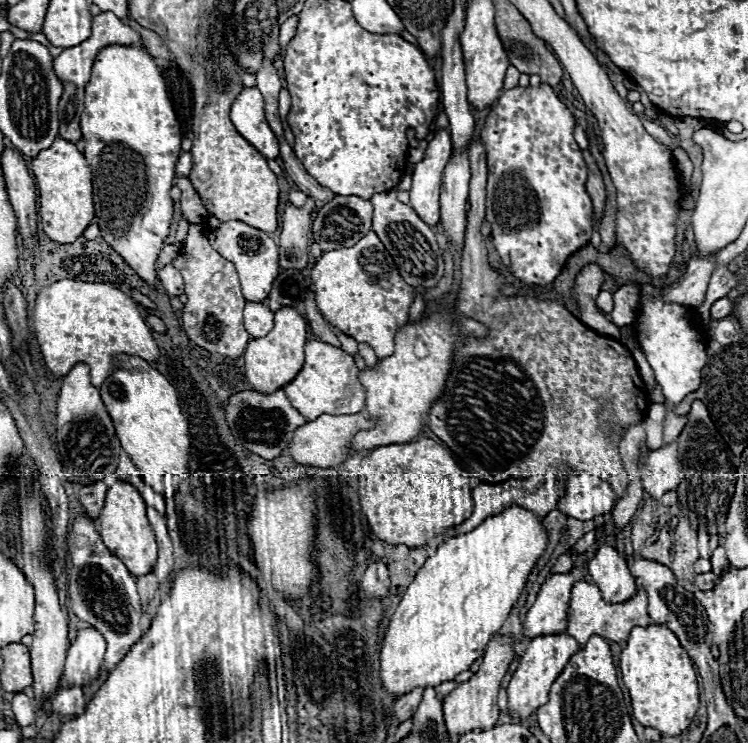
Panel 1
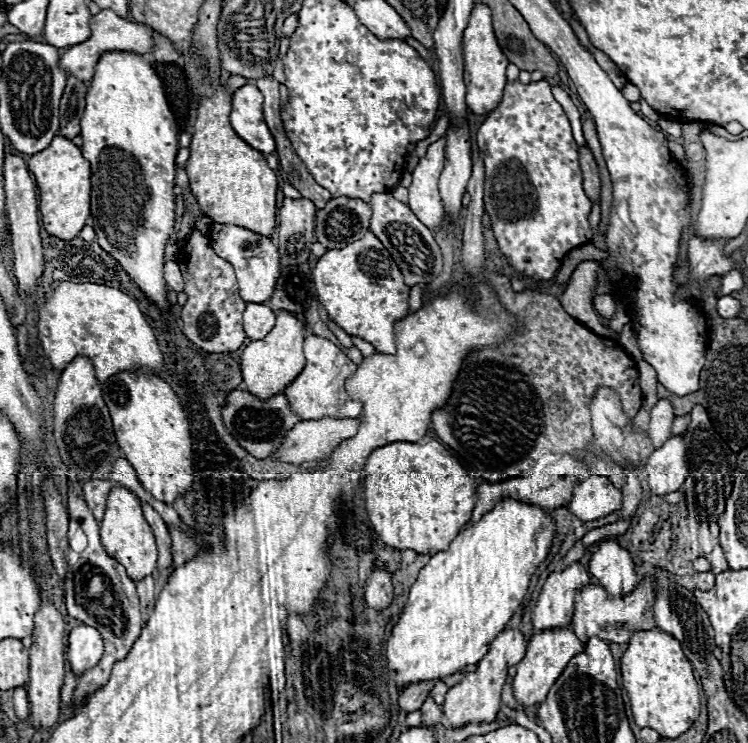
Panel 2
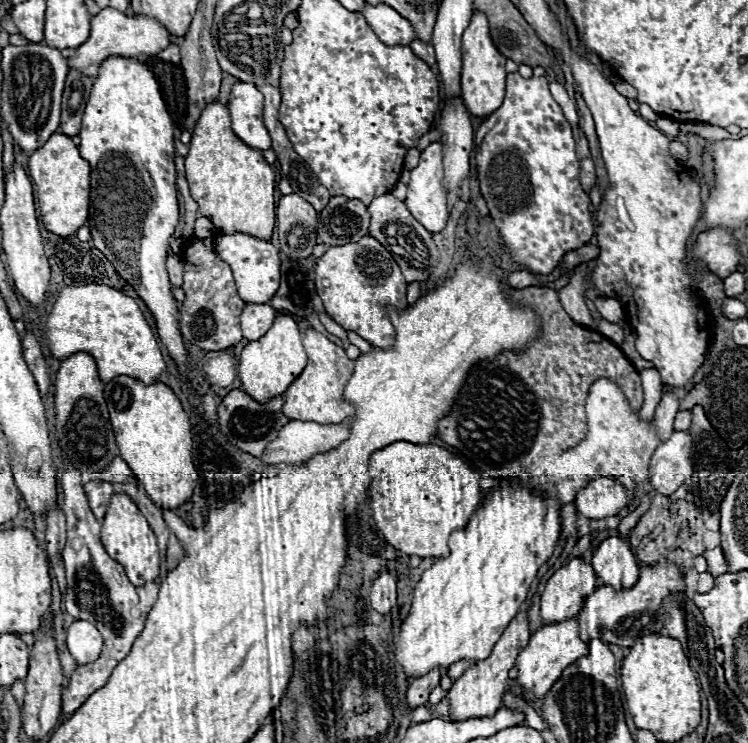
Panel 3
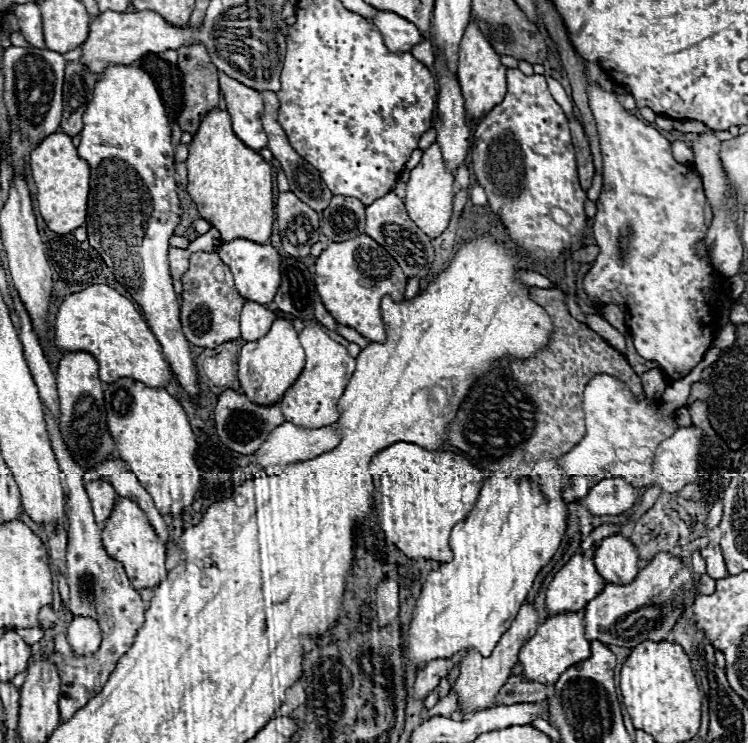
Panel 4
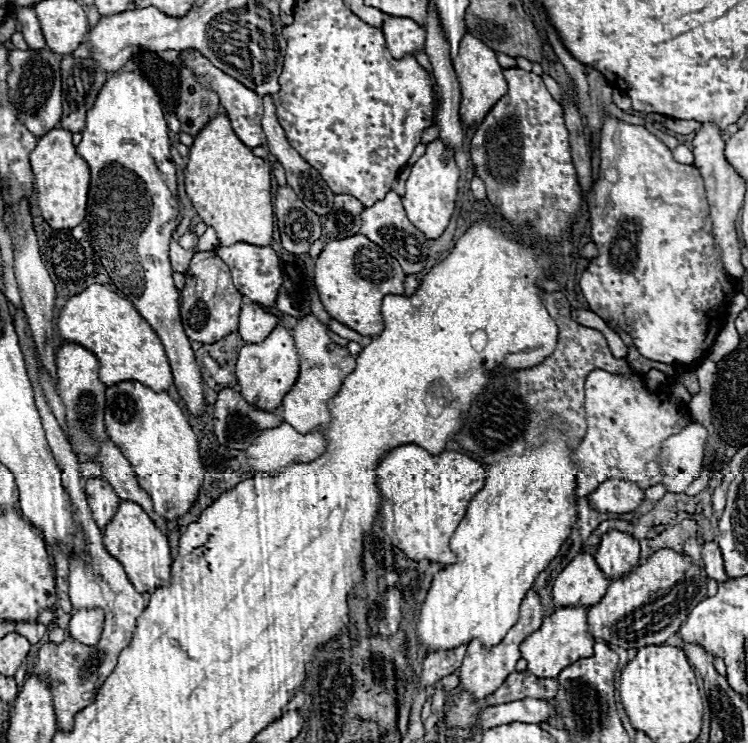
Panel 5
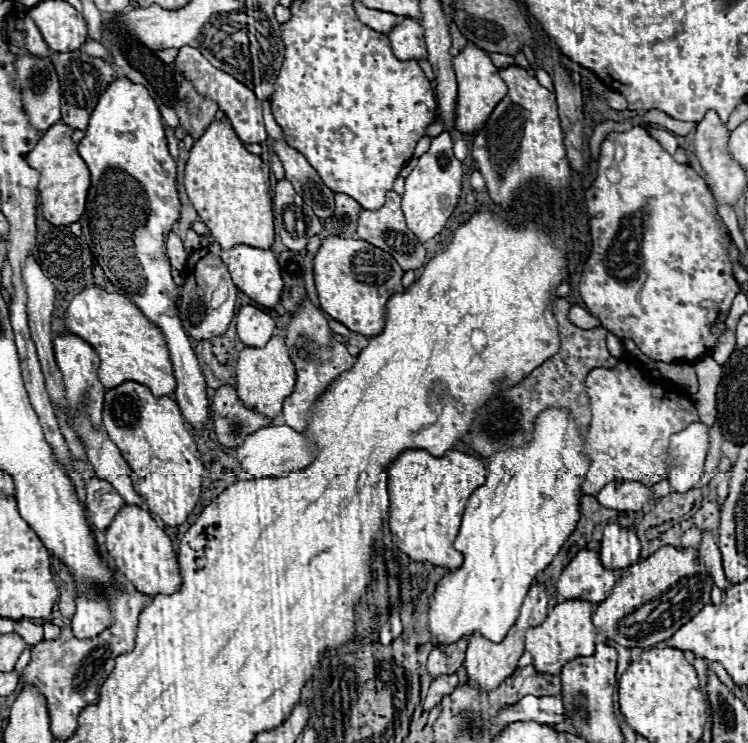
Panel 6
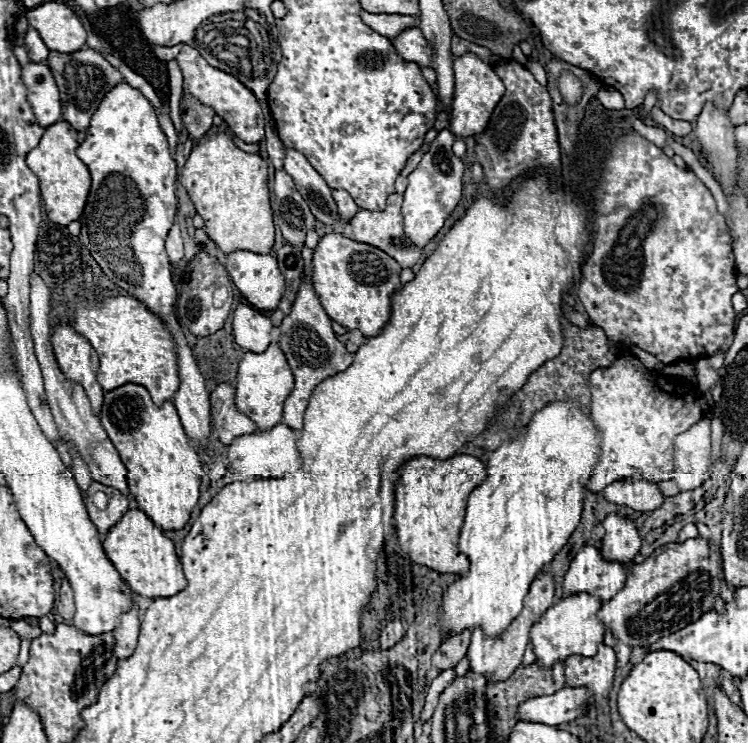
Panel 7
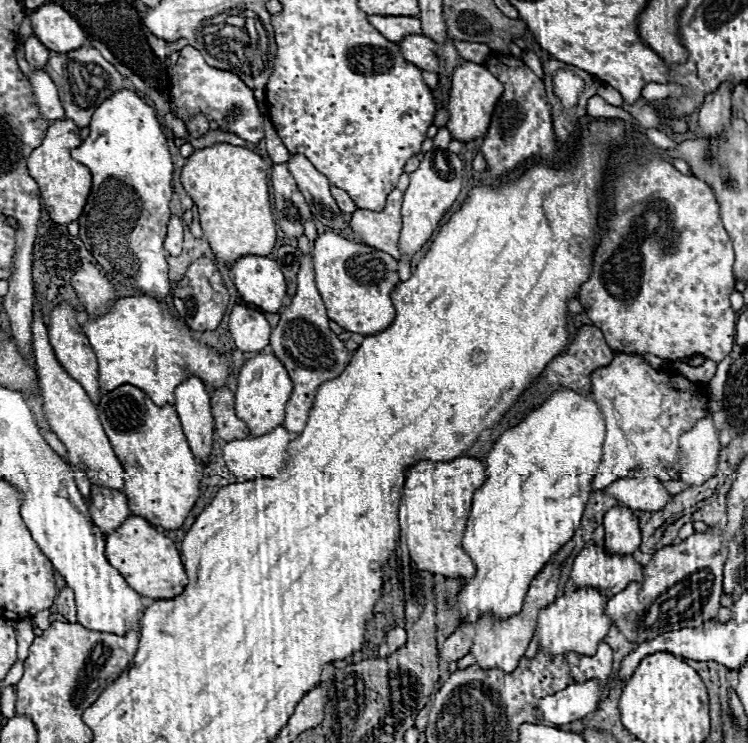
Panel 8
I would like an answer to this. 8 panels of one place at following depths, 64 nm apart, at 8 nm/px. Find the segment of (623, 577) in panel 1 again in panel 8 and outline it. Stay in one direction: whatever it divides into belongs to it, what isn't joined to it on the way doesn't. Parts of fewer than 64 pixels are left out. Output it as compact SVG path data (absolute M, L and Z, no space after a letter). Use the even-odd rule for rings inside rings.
M612 508L604 516L606 542L604 548L610 554L630 556L640 546L640 528L638 518L628 508Z

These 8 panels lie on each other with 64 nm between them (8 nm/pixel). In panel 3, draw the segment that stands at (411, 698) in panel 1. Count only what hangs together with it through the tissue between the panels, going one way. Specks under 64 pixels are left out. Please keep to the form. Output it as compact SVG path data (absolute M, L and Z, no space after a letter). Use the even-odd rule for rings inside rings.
M434 670L422 678L416 678L408 690L406 690L406 696L404 696L404 704L410 706L410 708L418 708L418 706L424 706L428 702L428 694L440 684L440 678L442 678L442 670Z

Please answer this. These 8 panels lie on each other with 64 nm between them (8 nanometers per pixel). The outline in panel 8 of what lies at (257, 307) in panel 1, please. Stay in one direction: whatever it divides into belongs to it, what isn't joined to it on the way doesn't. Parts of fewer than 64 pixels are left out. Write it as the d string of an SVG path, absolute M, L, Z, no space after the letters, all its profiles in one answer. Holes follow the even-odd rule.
M234 306L230 312L230 334L236 342L236 348L242 352L262 352L270 342L270 324L268 320L246 306Z

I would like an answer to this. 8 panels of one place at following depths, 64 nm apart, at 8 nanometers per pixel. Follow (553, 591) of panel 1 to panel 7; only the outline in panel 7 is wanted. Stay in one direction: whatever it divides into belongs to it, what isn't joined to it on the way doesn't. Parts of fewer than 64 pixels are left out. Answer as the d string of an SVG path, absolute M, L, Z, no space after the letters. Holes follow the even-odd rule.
M584 546L574 560L570 562L568 572L564 574L564 594L592 594L600 600L610 600L618 588L626 582L626 574L630 570L630 564L618 564L618 562L606 562L594 546Z

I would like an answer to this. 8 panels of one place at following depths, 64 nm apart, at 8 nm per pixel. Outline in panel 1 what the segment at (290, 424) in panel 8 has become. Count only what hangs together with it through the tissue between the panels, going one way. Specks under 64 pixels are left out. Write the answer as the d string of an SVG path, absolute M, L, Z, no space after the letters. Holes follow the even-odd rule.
M320 340L306 342L306 362L292 382L284 386L290 404L306 416L306 420L316 420L322 412L362 412L366 406L366 390L362 388L354 364L354 358L340 348L334 348Z

